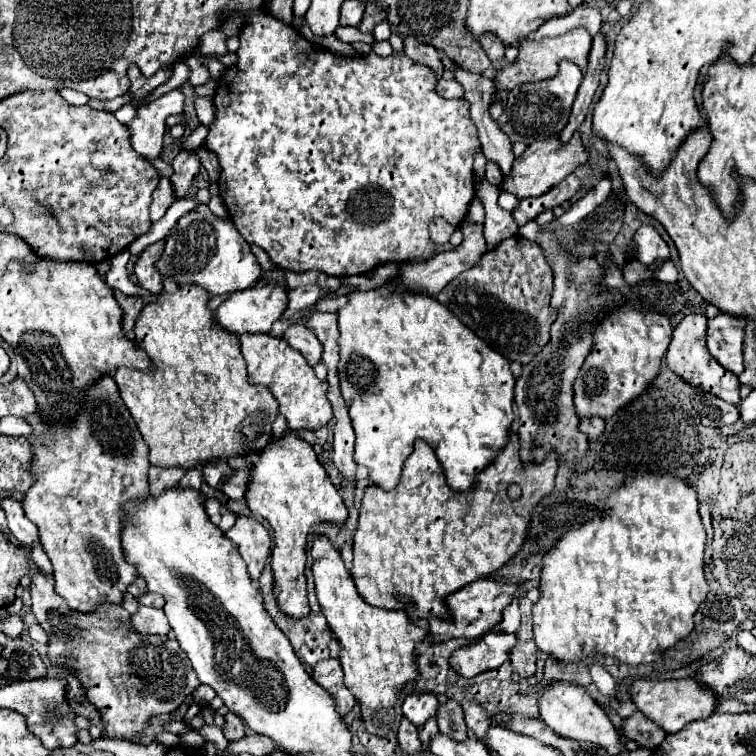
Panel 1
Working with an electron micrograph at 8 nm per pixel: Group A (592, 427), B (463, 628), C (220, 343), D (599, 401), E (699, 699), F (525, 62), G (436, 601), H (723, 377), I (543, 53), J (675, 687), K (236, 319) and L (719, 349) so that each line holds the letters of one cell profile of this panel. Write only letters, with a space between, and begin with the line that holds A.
A
B
C
D
E J
F I
G
H
K
L

